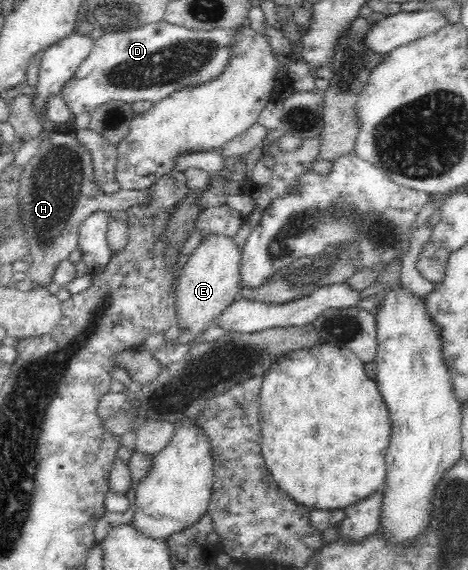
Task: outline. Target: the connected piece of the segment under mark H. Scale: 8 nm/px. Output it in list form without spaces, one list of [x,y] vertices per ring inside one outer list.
[[[44,132],[48,140],[24,166],[18,191],[19,222],[29,244],[31,261],[23,278],[30,278],[32,284],[48,287],[53,282],[52,274],[60,260],[66,260],[70,252],[77,248],[79,228],[86,218],[95,212],[124,212],[130,206],[150,201],[148,191],[142,189],[132,194],[109,196],[98,186],[90,151],[84,147],[73,133],[59,134]]]

